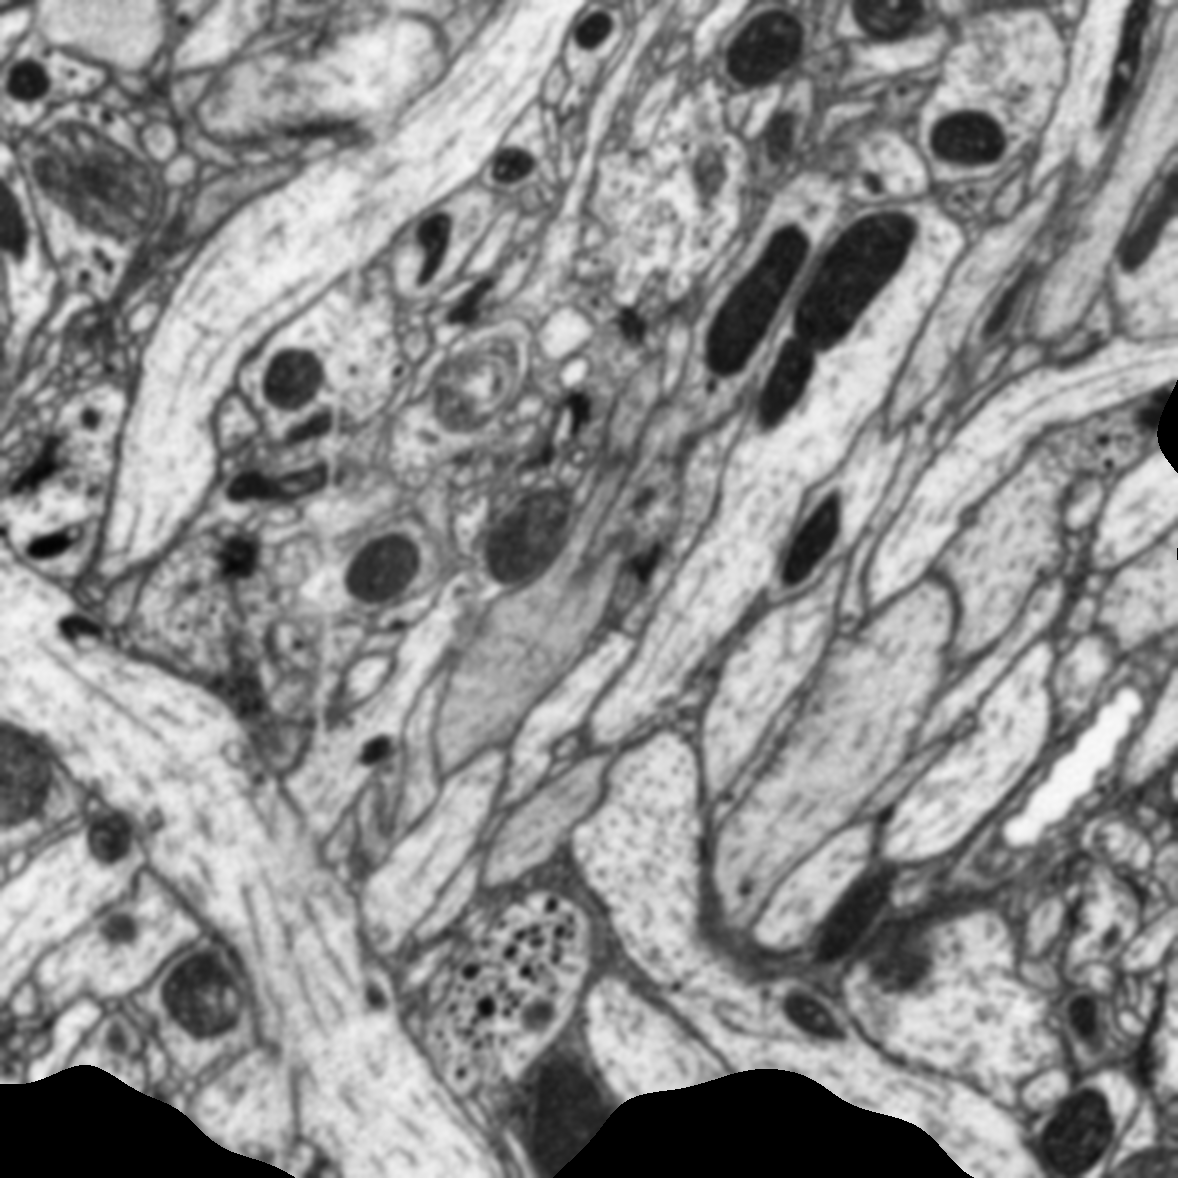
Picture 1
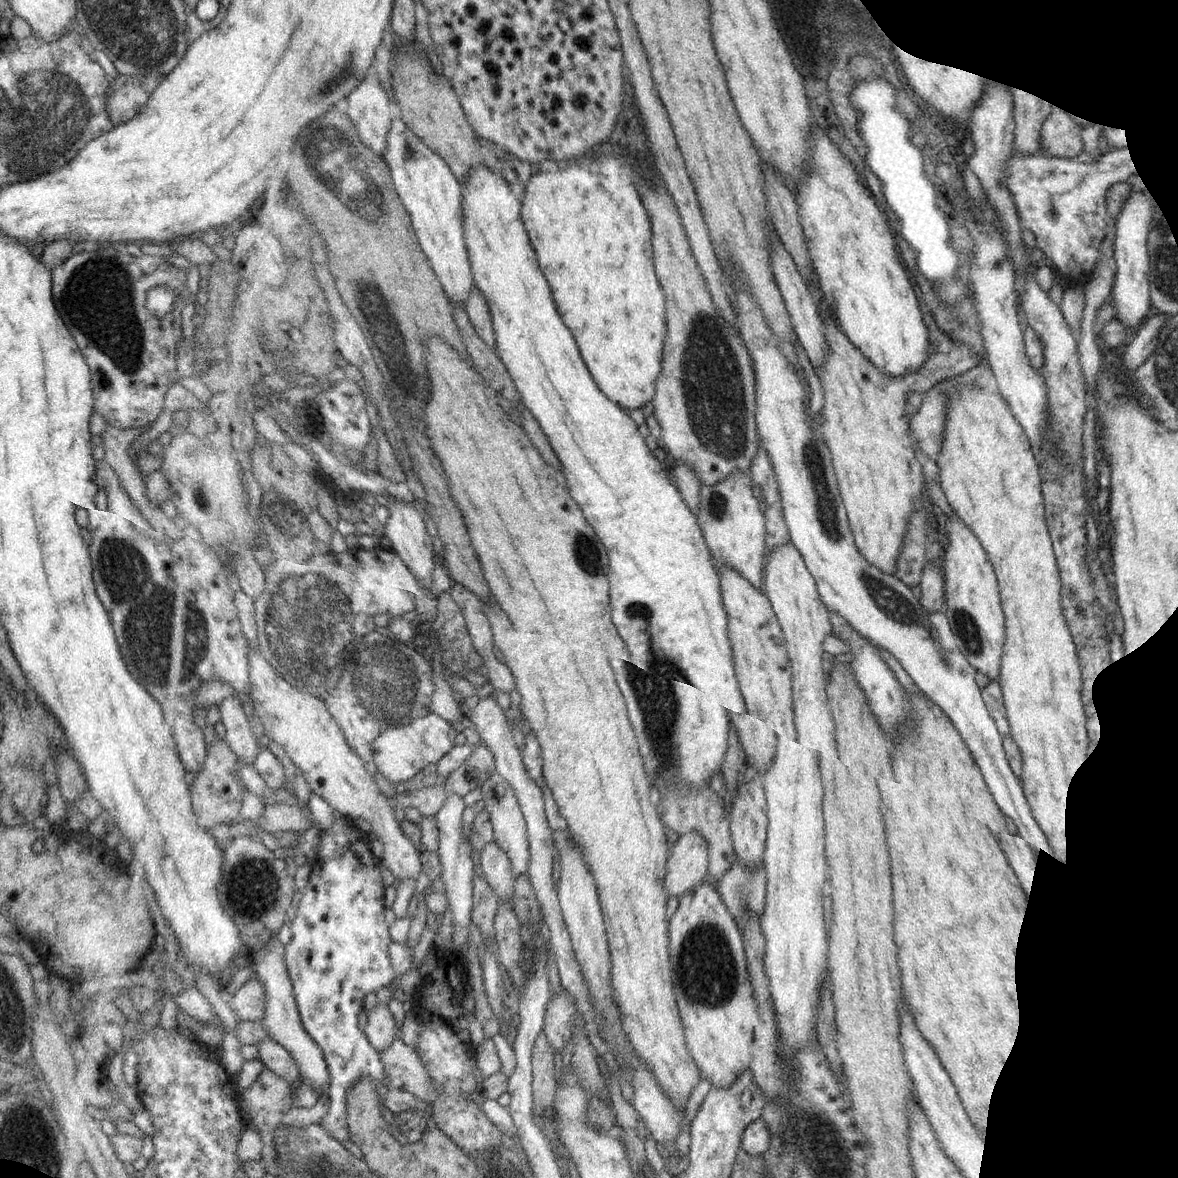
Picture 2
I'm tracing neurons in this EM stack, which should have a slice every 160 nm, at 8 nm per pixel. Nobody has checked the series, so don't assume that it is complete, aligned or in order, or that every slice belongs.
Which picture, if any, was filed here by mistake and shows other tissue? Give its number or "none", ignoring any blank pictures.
none

